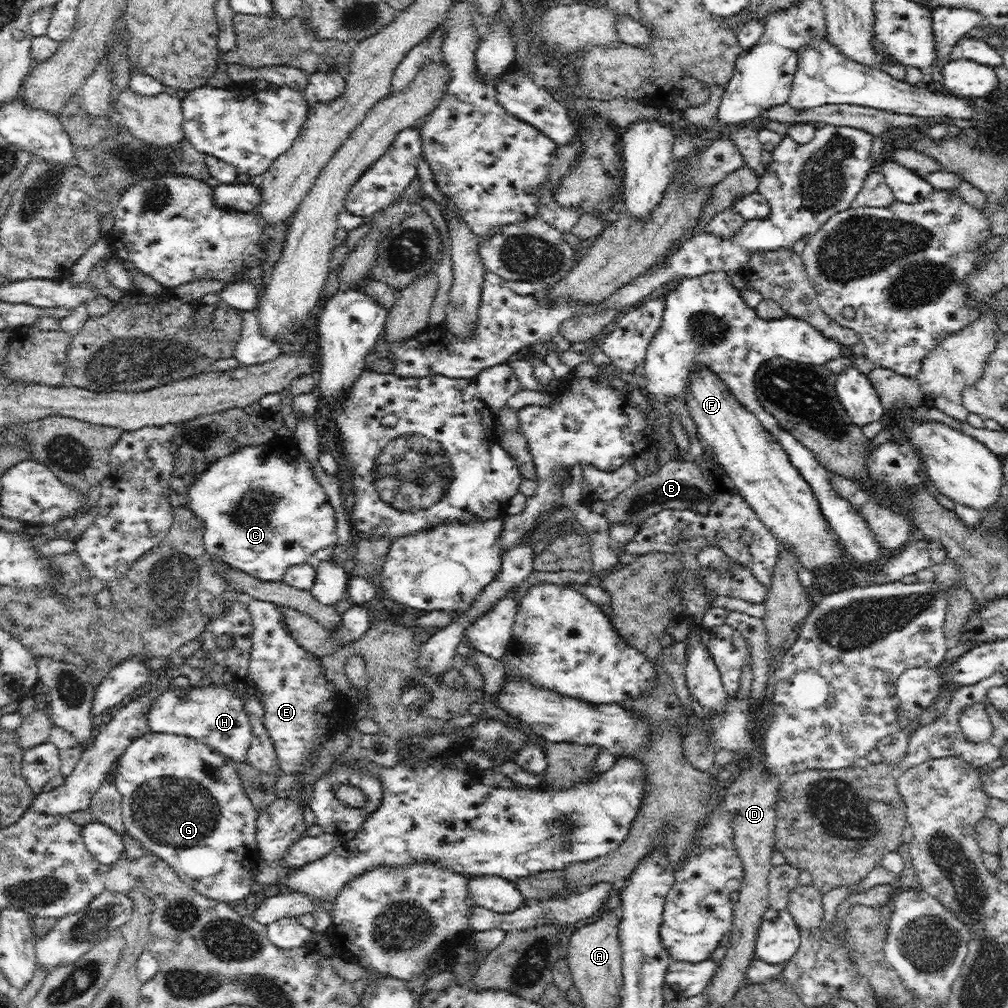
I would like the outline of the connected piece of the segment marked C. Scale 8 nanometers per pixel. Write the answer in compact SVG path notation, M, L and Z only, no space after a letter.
M277 437L274 441L267 444L246 446L236 450L236 452L232 452L232 454L218 458L218 460L212 462L204 472L196 474L196 480L188 486L186 499L186 506L192 509L192 512L194 512L204 524L203 541L207 554L216 557L226 565L242 570L244 573L250 574L262 581L281 581L284 579L286 570L289 570L290 566L313 561L312 555L314 552L322 550L322 548L328 548L328 546L334 546L338 540L334 507L330 504L328 495L325 493L323 486L318 482L311 464L308 464L307 458L301 453L294 437Z

